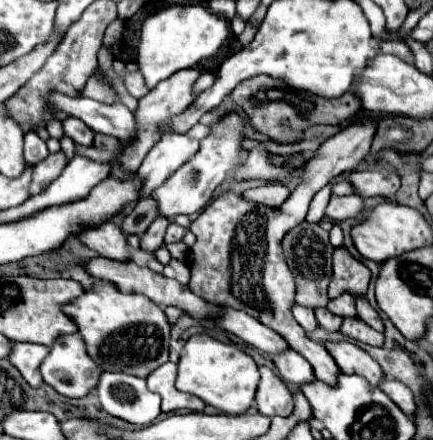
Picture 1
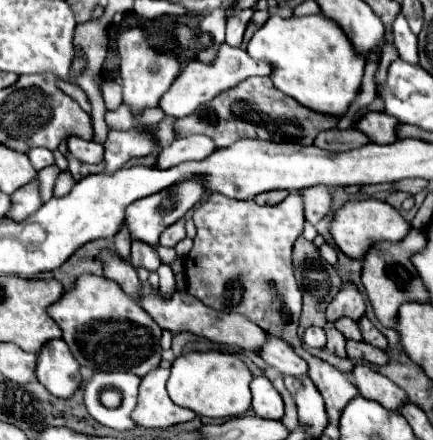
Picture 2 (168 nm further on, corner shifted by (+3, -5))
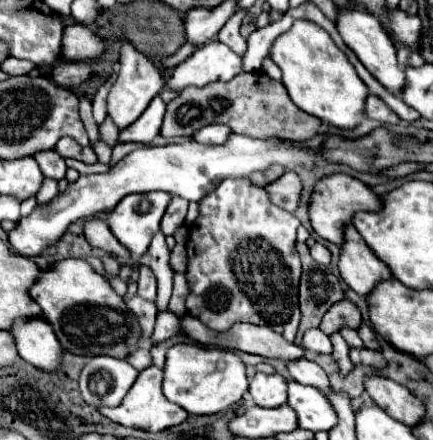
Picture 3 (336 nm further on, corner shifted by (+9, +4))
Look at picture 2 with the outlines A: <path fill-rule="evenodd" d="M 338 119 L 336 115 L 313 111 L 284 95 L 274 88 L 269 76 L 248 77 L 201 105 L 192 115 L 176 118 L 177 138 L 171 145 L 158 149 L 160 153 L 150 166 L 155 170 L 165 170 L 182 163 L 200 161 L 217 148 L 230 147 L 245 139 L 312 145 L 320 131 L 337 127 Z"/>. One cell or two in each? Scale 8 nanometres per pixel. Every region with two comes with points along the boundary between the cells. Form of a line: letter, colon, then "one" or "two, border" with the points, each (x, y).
A: two, border (177, 138), (190, 134), (203, 134), (217, 147)

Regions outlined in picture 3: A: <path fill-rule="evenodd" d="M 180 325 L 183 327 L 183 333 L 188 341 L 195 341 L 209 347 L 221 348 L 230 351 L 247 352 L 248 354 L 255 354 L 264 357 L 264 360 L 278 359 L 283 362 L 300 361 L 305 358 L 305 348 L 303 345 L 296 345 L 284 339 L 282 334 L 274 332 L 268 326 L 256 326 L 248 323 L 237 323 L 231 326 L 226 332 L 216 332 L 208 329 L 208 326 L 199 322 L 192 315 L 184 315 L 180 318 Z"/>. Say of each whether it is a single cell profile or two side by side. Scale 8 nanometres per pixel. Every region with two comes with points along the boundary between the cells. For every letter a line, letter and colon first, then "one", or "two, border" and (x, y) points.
A: one

